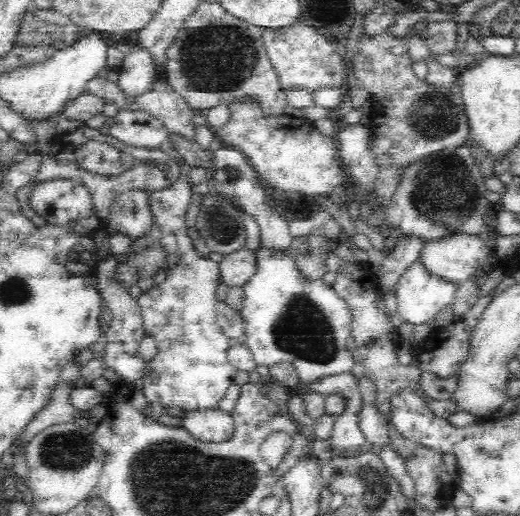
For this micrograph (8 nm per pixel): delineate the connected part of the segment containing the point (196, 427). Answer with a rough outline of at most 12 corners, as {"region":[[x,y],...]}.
{"region":[[219,409],[185,413],[182,429],[205,443],[229,442],[234,420]]}

